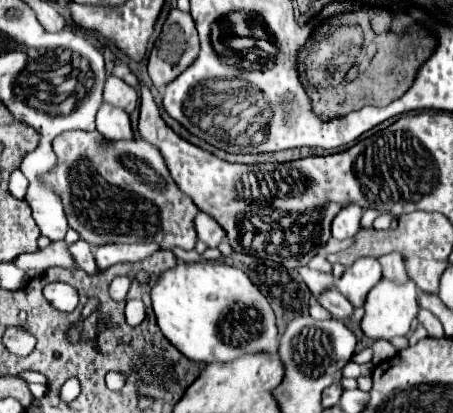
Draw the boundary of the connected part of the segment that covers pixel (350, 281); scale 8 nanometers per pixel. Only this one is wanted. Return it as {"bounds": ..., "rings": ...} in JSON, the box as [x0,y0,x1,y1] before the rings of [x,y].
{"bounds":[336,257,382,307],"rings":[[[360,257],[354,265],[346,267],[344,275],[336,281],[336,287],[354,307],[360,307],[364,305],[368,291],[380,279],[382,279],[382,267],[378,259]]]}

